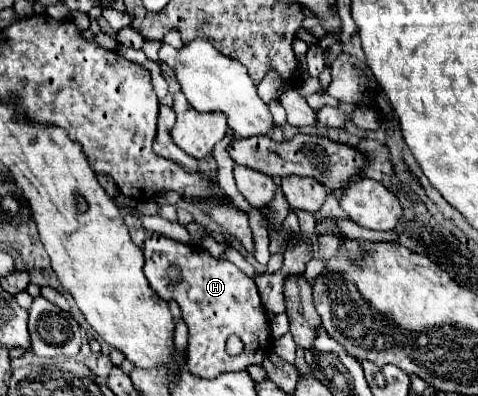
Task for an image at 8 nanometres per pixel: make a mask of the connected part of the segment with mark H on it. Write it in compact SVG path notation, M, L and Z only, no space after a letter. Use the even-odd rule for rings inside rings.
M149 233L145 239L145 277L153 291L165 301L175 299L181 307L183 319L189 327L191 357L187 357L187 371L203 377L215 379L221 373L241 371L249 365L261 365L265 355L273 349L269 317L259 299L255 281L237 269L229 261L219 261L211 257L205 249L197 245L183 245L173 239ZM167 267L179 267L179 283L173 283L167 275ZM229 335L239 335L245 343L245 351L237 357L231 357L225 351L225 341Z

